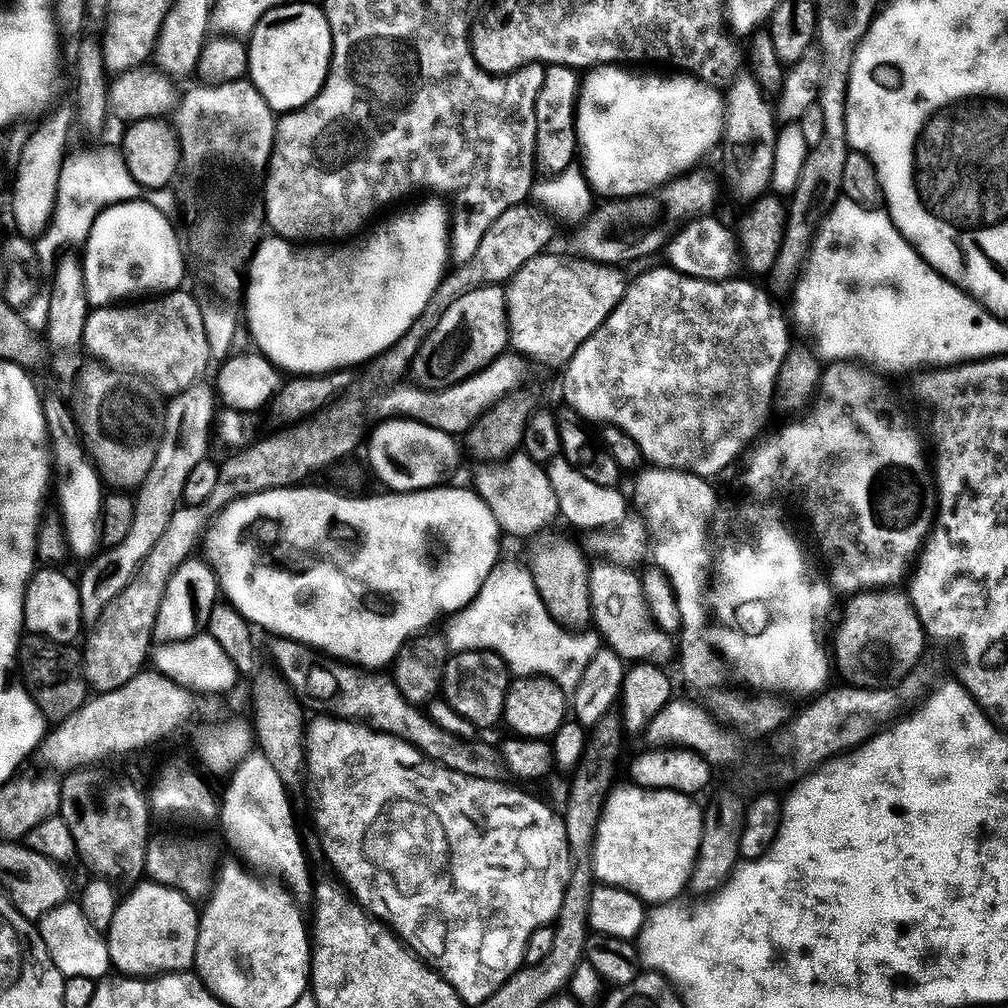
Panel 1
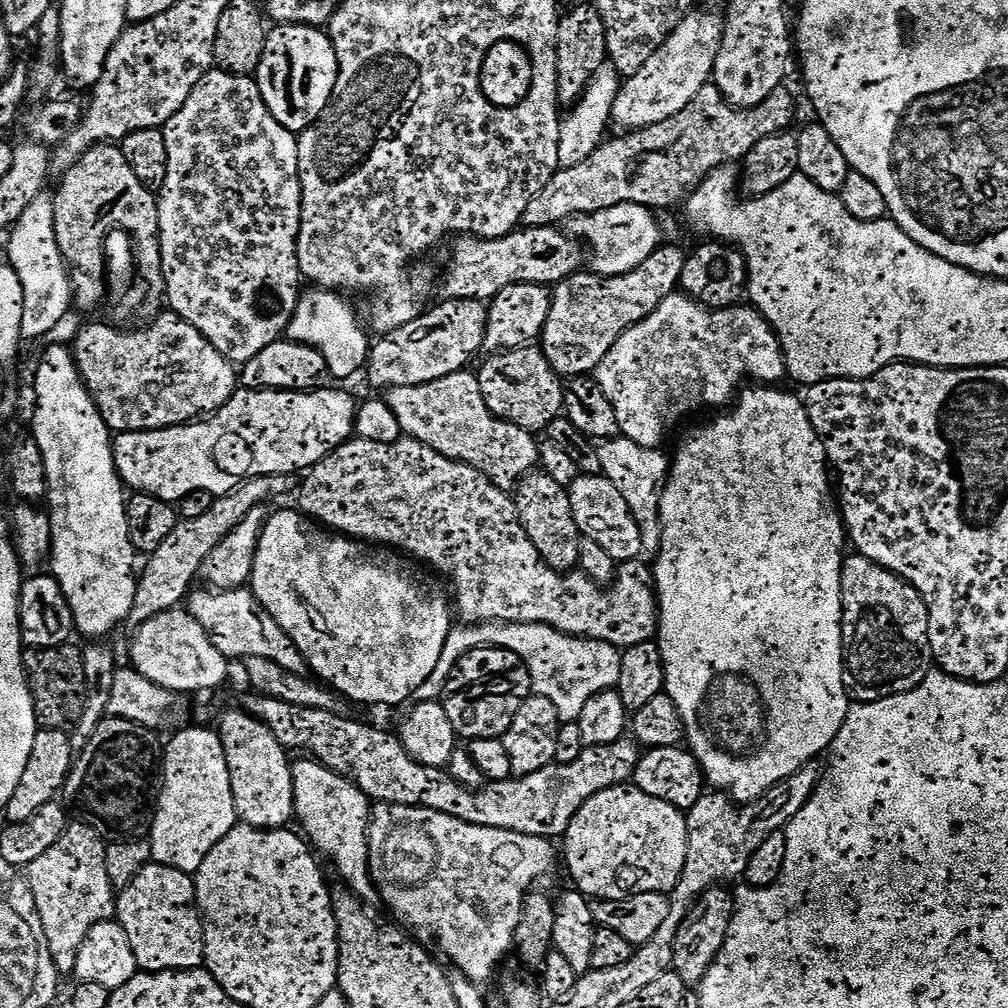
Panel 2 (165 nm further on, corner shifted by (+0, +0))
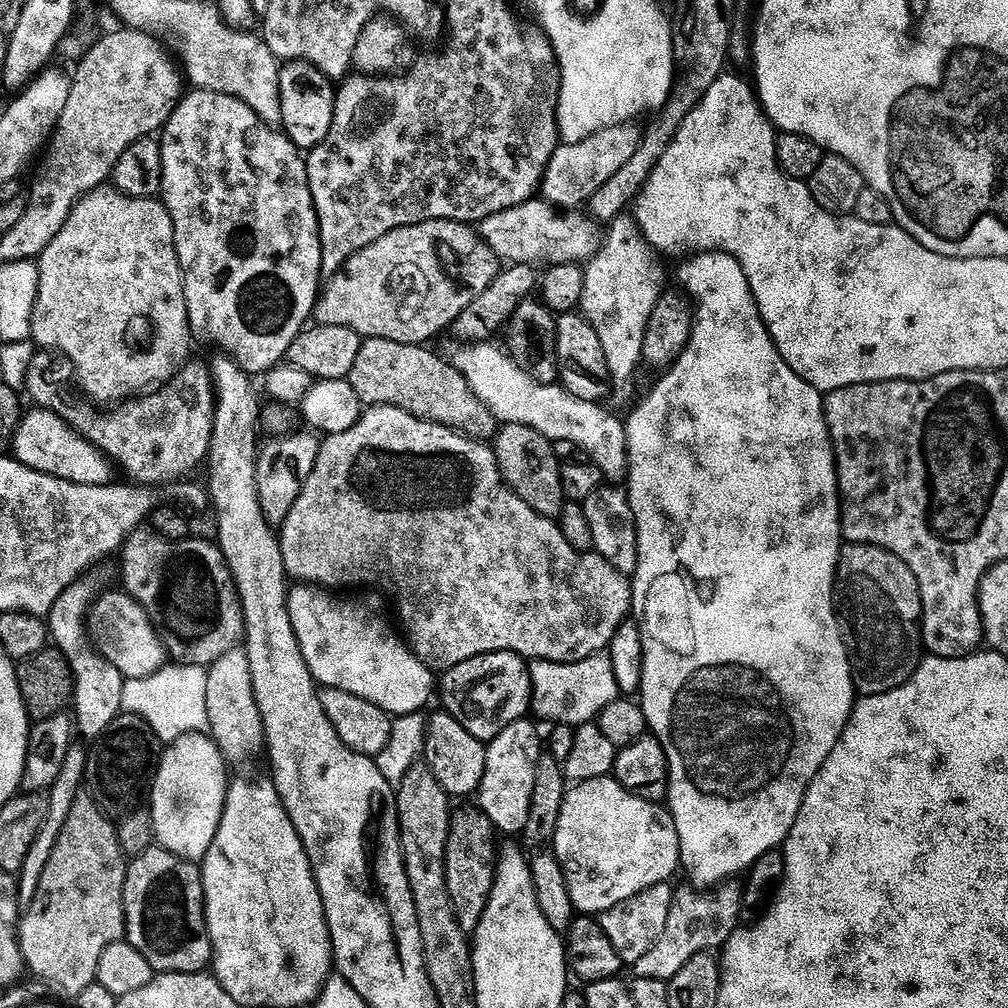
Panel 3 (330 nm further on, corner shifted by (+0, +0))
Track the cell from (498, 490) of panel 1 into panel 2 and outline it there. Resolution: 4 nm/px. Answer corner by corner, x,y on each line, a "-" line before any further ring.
461,370
446,378
426,382
424,385
389,388
386,399
394,418
398,418
401,433
405,437
430,446
430,450
446,458
469,464
488,478
494,486
505,490
515,489
520,480
537,467
540,452
537,437
490,412
483,401
482,392
479,390
479,378
475,371

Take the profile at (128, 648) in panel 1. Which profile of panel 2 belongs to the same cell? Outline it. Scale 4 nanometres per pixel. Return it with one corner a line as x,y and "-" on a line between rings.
253,476
237,484
233,492
219,497
201,517
193,520
181,519
176,528
147,557
148,565
145,566
144,573
139,573
137,594
126,619
127,623
139,626
150,618
177,607
189,595
193,587
192,579
197,579
200,566
207,555
226,538
228,532
234,530
248,511
263,505
267,496
280,498
280,488
284,488
284,480
276,480
273,476

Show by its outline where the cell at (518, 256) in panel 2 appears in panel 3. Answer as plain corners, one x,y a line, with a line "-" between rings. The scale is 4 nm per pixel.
431,220
402,226
351,256
329,279
332,281
323,285
322,295
316,302
314,320
317,325
349,328
361,338
424,346
447,324
448,327
455,325
466,306
481,296
501,271
502,260
469,225
457,224
454,220

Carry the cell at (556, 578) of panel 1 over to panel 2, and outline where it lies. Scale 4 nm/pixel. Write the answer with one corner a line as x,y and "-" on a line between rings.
533,470
516,485
514,499
516,502
516,516
520,520
522,530
526,530
526,538
530,538
530,542
534,544
534,550
538,550
538,554
544,559
546,566
556,572
567,572
575,569
580,562
578,546
582,537
578,530
578,522
574,522
574,510
570,510
567,487
554,482
554,479
548,477
543,471

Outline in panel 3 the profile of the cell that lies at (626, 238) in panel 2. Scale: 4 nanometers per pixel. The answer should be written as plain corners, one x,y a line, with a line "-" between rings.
533,198
524,204
503,211
502,214
492,215
490,218
480,222
478,232
493,253
501,260
515,264
531,264
533,266
546,263
546,266
557,266
563,264
584,264
591,261
600,252
602,245
602,233
597,227
599,225
591,219
585,220
580,212
557,212
547,201

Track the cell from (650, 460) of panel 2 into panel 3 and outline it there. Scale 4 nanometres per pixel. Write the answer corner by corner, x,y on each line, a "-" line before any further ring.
485,342
460,346
450,362
466,378
475,396
496,416
499,423
530,426
554,444
572,444
589,457
587,459
592,466
601,470
605,481
623,483
628,476
628,431
625,421
600,408
599,403
571,396
561,385
539,383
527,369
522,370
511,355
508,356
493,343

